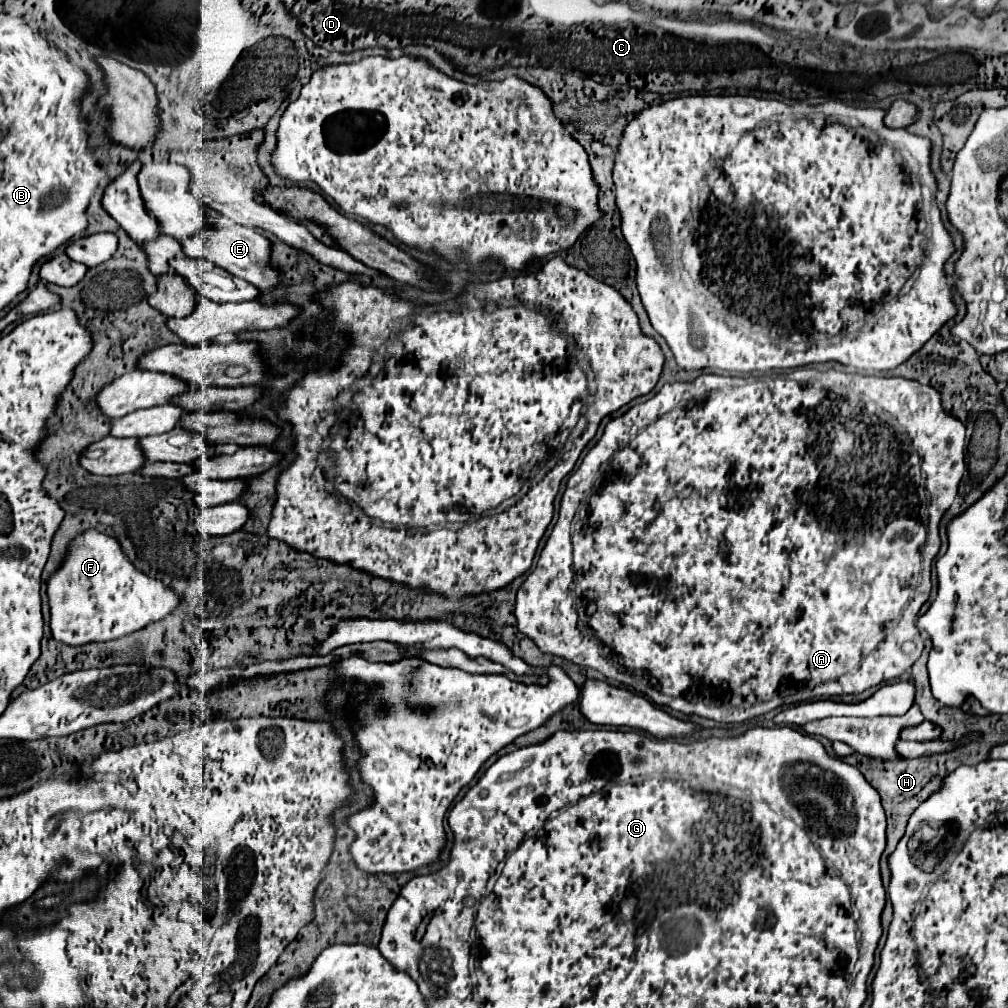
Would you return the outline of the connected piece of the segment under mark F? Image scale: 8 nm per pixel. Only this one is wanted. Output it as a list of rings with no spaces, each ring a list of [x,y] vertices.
[[[88,529],[70,541],[60,567],[48,579],[48,599],[52,637],[66,645],[126,637],[164,619],[182,603],[174,589],[136,569],[116,537],[98,529]]]

